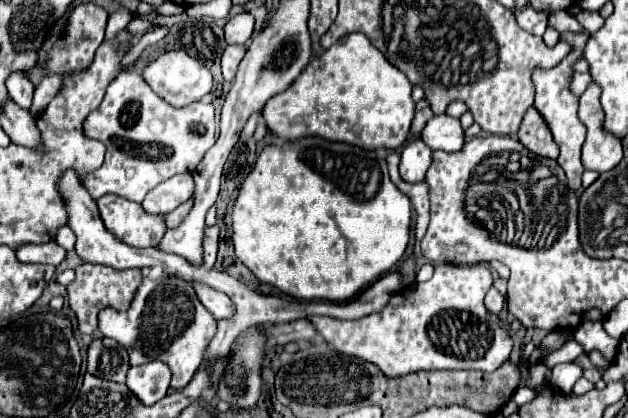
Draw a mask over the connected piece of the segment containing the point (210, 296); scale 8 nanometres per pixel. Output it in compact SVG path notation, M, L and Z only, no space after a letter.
M193 283L193 289L195 289L199 301L207 307L207 311L217 321L223 319L223 317L231 317L233 315L233 311L235 311L233 303L231 303L231 299L225 293L217 291L217 289L211 289L209 285L197 285L197 283Z

